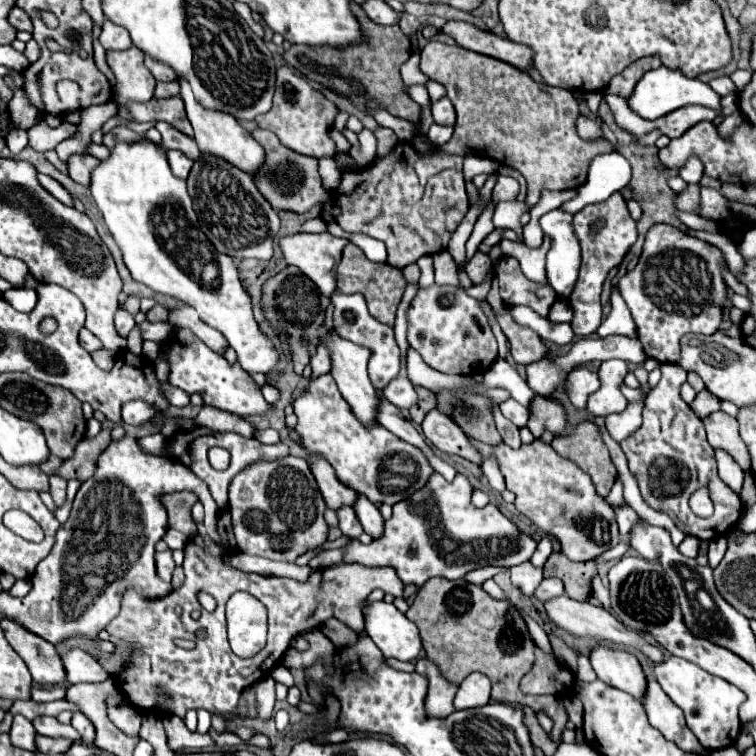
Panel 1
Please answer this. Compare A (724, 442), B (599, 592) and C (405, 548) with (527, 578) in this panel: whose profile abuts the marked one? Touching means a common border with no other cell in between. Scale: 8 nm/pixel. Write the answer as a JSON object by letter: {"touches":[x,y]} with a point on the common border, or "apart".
{"A":"apart","B":"apart","C":{"touches":[518,564]}}

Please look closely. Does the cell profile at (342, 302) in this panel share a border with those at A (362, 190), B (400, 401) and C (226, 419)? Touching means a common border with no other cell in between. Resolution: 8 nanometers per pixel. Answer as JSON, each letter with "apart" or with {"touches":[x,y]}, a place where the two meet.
{"A":"apart","B":{"touches":[391,379]},"C":"apart"}

